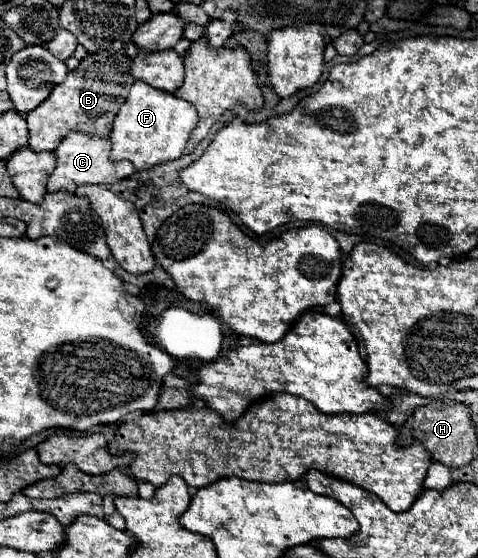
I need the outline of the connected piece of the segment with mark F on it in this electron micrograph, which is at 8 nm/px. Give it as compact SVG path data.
M135 81L131 85L131 91L121 105L113 129L111 129L111 159L121 161L127 159L135 165L135 169L147 169L153 165L159 165L169 159L177 159L183 155L185 143L191 135L191 131L197 125L197 109L193 103L167 93L157 91L155 87L147 85L145 81Z

